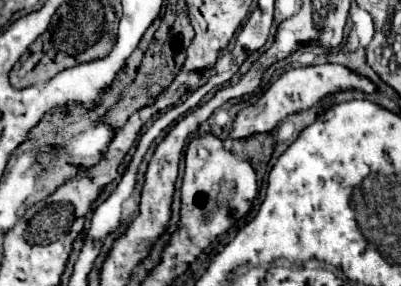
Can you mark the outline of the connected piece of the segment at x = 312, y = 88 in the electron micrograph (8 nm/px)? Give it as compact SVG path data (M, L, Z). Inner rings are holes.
M333 63L289 69L289 71L285 71L283 75L277 77L277 81L257 99L257 103L253 103L253 105L249 105L249 107L245 107L237 113L229 137L249 137L253 133L267 133L279 121L283 121L287 115L309 109L319 99L323 99L325 95L329 95L333 91L339 91L339 89L359 89L363 93L371 93L371 81L367 77L351 73L343 65L333 65Z

